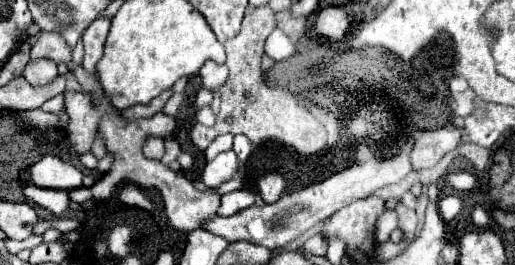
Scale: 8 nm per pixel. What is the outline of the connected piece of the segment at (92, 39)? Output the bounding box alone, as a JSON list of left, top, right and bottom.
[82,16,110,76]

